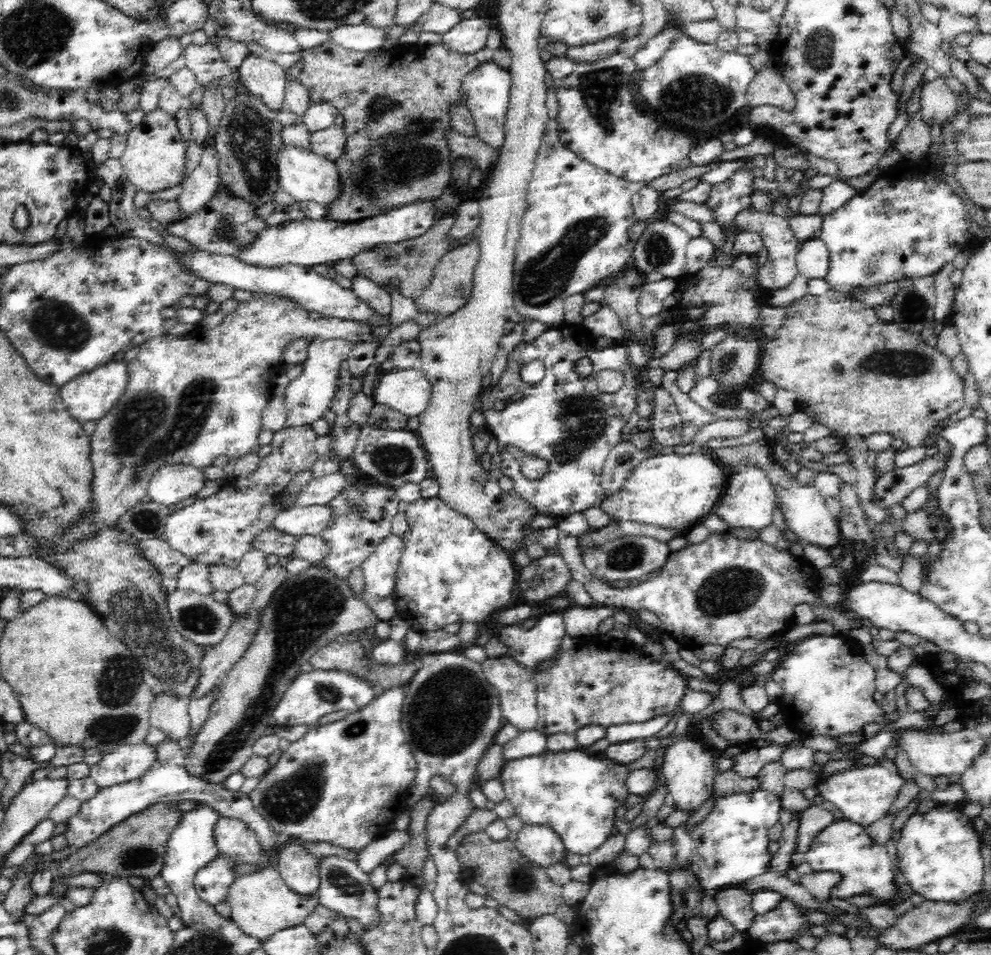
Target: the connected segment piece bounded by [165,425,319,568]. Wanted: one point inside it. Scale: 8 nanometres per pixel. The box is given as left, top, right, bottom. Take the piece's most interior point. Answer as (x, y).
(219, 529)

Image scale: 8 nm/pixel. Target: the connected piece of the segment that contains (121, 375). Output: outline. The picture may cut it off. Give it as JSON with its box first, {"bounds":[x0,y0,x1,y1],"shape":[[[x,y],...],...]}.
{"bounds":[60,360,128,424],"shape":[[[124,360],[106,362],[94,368],[90,372],[75,376],[60,387],[62,402],[66,405],[69,413],[82,424],[88,420],[100,420],[120,400],[127,384],[128,362]]]}

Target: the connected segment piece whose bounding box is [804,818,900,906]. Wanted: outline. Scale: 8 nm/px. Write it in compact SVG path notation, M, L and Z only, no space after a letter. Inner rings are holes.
M846 818L832 822L814 837L804 854L805 861L811 864L814 872L836 872L840 876L838 884L831 888L831 897L850 898L858 894L872 894L882 900L882 906L898 902L898 892L894 884L891 858L884 846L876 844L866 833L866 827Z

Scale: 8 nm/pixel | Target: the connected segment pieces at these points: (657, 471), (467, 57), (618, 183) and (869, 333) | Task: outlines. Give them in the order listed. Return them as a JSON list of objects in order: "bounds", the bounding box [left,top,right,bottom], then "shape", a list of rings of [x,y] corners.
[{"bounds":[600,449,727,530],"shape":[[[697,449],[687,455],[655,454],[642,460],[630,472],[624,486],[618,492],[607,495],[600,507],[614,521],[634,521],[653,524],[658,528],[688,530],[713,512],[726,484],[727,478],[722,468],[703,450]]]},{"bounds":[285,40,479,224],"shape":[[[332,40],[326,41],[320,46],[305,49],[301,52],[300,60],[297,60],[291,67],[285,69],[285,79],[299,80],[309,90],[309,97],[314,102],[329,102],[338,109],[338,114],[344,117],[344,132],[346,133],[345,152],[335,161],[338,167],[340,177],[340,196],[330,202],[326,218],[336,220],[342,224],[354,224],[360,220],[368,220],[372,216],[380,216],[384,212],[393,211],[396,208],[402,208],[412,203],[439,200],[444,190],[451,183],[451,166],[453,165],[453,153],[450,151],[448,141],[446,141],[446,132],[453,130],[452,121],[450,121],[450,108],[454,104],[462,104],[462,76],[472,72],[479,65],[476,53],[462,54],[450,50],[444,43],[427,46],[426,50],[418,56],[407,56],[403,59],[394,59],[392,51],[384,48],[377,51],[358,52],[352,49],[336,45]]]},{"bounds":[513,119,646,328],"shape":[[[550,119],[546,123],[545,133],[542,137],[542,144],[536,158],[533,176],[531,177],[528,192],[527,192],[527,208],[522,218],[519,230],[519,237],[517,246],[515,248],[514,258],[514,281],[513,281],[513,292],[514,292],[514,307],[518,311],[521,317],[526,321],[540,320],[544,322],[550,328],[559,328],[563,324],[563,303],[568,296],[574,294],[580,294],[586,292],[586,290],[592,289],[593,287],[601,287],[604,282],[609,279],[614,279],[618,272],[624,270],[626,266],[629,266],[632,262],[631,256],[636,241],[632,241],[628,236],[628,231],[637,222],[633,214],[633,206],[631,204],[634,194],[644,188],[646,184],[638,182],[629,182],[628,180],[617,178],[607,172],[604,168],[598,168],[582,159],[580,159],[572,150],[562,145],[559,137],[558,122],[557,119]]]},{"bounds":[760,289,964,446],"shape":[[[829,289],[821,296],[806,294],[803,298],[792,303],[786,312],[786,320],[778,332],[778,338],[764,344],[761,352],[760,374],[777,388],[787,388],[798,395],[798,400],[808,406],[808,416],[811,416],[816,423],[824,425],[830,431],[832,437],[844,440],[846,437],[858,436],[868,437],[871,434],[890,434],[896,439],[900,438],[910,446],[924,445],[924,438],[928,438],[932,426],[936,422],[948,418],[951,414],[958,412],[963,407],[964,402],[964,379],[952,368],[951,360],[942,354],[937,347],[930,347],[925,343],[925,334],[908,332],[906,329],[898,328],[893,321],[881,321],[876,317],[875,307],[866,307],[856,300],[849,299],[840,293]]]}]

